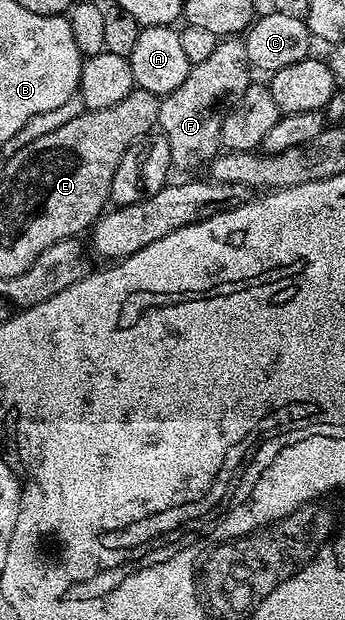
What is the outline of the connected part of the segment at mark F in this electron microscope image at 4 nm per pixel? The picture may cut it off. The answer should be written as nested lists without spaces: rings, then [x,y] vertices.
[[[229,36],[217,41],[214,52],[209,58],[202,60],[202,64],[189,69],[186,80],[182,80],[182,84],[178,84],[174,92],[161,97],[158,130],[166,136],[170,144],[172,165],[177,171],[196,170],[199,166],[207,167],[212,159],[221,153],[221,115],[218,111],[225,105],[224,97],[235,100],[242,92],[246,92],[250,84],[248,73],[250,67],[243,37]]]

